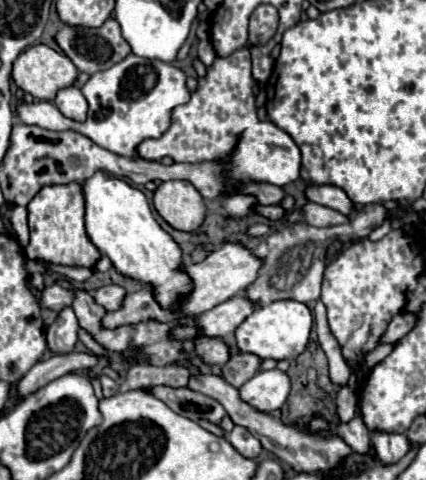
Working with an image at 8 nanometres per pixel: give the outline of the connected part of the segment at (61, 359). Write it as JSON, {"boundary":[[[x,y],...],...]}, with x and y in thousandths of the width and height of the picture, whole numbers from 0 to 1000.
{"boundary":[[[150,735],[150,740],[122,740],[103,752],[89,752],[38,802],[42,827],[56,831],[70,819],[99,810],[117,794],[174,777],[174,773],[207,773],[230,760],[230,744],[216,735]]]}

